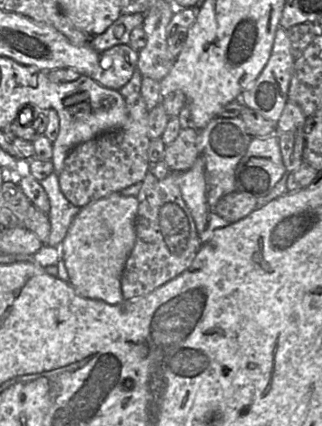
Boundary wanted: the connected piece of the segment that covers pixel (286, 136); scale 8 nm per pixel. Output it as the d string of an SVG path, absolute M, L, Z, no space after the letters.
M287 101L277 122L275 135L279 140L282 160L288 173L296 171L304 162L306 119L296 103Z

